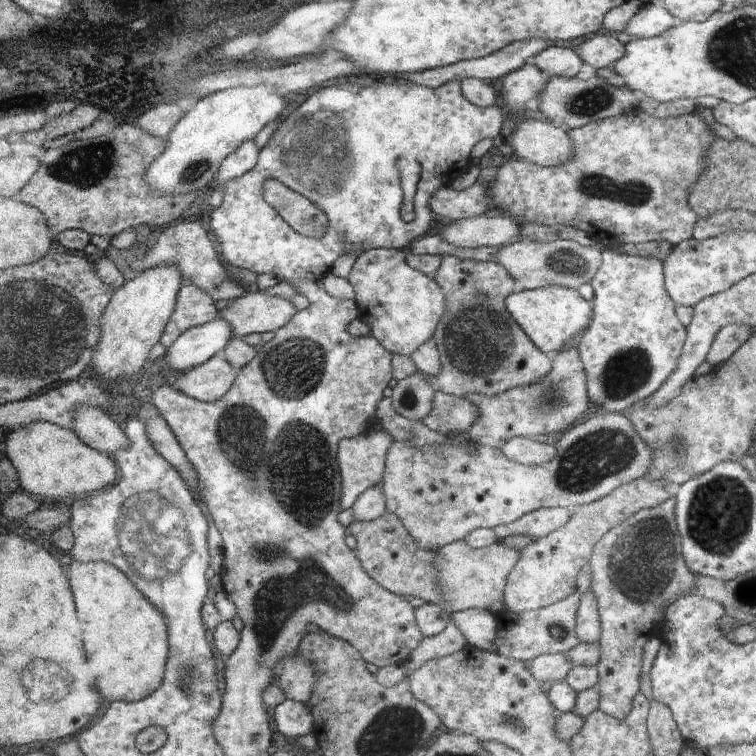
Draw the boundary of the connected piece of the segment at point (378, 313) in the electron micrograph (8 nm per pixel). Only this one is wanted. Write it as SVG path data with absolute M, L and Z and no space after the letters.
M366 249L354 262L347 281L352 285L360 308L359 319L372 328L372 335L390 352L412 356L426 344L444 312L444 290L433 277L418 272L406 262L406 250Z

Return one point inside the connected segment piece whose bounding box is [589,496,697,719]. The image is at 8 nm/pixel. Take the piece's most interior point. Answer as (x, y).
(638, 568)

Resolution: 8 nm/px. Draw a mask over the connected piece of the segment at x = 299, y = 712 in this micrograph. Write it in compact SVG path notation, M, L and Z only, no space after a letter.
M284 699L272 711L274 711L276 728L286 738L299 739L301 736L310 734L313 730L312 710L304 703Z

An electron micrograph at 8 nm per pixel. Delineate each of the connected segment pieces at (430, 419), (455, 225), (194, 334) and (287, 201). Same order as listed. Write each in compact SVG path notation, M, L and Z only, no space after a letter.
M436 391L434 408L421 421L431 431L445 435L467 432L477 417L477 408L469 400Z
M474 215L457 221L452 221L443 226L439 232L441 239L456 248L480 248L480 247L500 247L506 242L510 243L520 238L524 225L513 221L507 216L482 216Z
M222 318L185 330L165 352L166 364L181 373L202 365L214 355L222 355L231 336L229 324Z
M268 179L264 197L302 236L318 238L327 231L328 215L311 200L280 181Z

